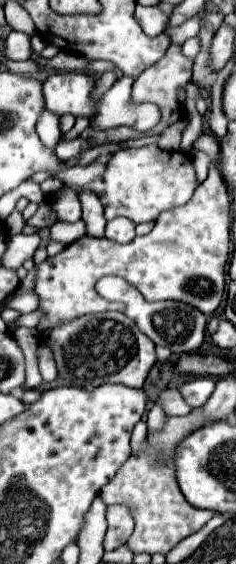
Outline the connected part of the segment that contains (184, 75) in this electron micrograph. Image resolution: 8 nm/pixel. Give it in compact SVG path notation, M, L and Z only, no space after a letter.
M172 44L168 48L168 52L164 54L164 58L160 58L154 66L150 66L148 70L144 70L138 76L138 80L134 82L134 88L132 88L132 98L140 98L142 102L156 104L160 108L160 114L162 114L162 118L160 118L160 122L158 122L158 126L154 130L164 130L166 126L180 120L184 106L180 104L176 92L178 92L180 86L186 86L190 82L190 76L192 76L192 58L186 58L182 54L180 44Z

